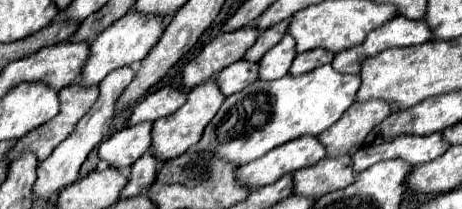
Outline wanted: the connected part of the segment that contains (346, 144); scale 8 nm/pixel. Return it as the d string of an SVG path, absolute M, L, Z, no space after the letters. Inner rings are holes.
M372 99L372 103L354 103L344 117L340 117L336 125L326 129L318 139L326 147L328 157L346 155L354 145L362 145L370 129L392 113L392 107L380 99Z

